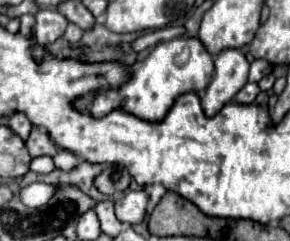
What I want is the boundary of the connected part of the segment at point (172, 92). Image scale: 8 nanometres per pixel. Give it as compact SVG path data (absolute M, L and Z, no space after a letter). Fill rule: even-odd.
M196 36L172 38L168 42L160 42L138 68L132 68L132 78L124 86L120 86L118 90L106 90L106 92L94 96L92 106L90 106L90 114L94 118L102 118L110 110L120 108L120 110L126 110L126 112L142 118L142 120L156 122L156 120L162 120L166 116L172 102L180 94L184 94L188 90L202 92L210 84L212 74L214 74L214 58ZM184 48L190 50L190 58L186 64L176 64L174 58Z

